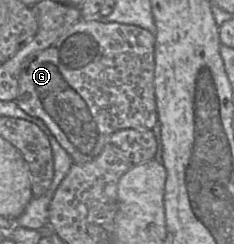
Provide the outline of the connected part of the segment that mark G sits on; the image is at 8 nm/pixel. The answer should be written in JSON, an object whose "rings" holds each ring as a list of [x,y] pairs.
{"rings":[[[81,19],[50,47],[29,55],[21,66],[16,104],[41,119],[74,164],[94,159],[109,137],[121,129],[149,129],[157,123],[154,87],[155,36],[136,25]]]}

